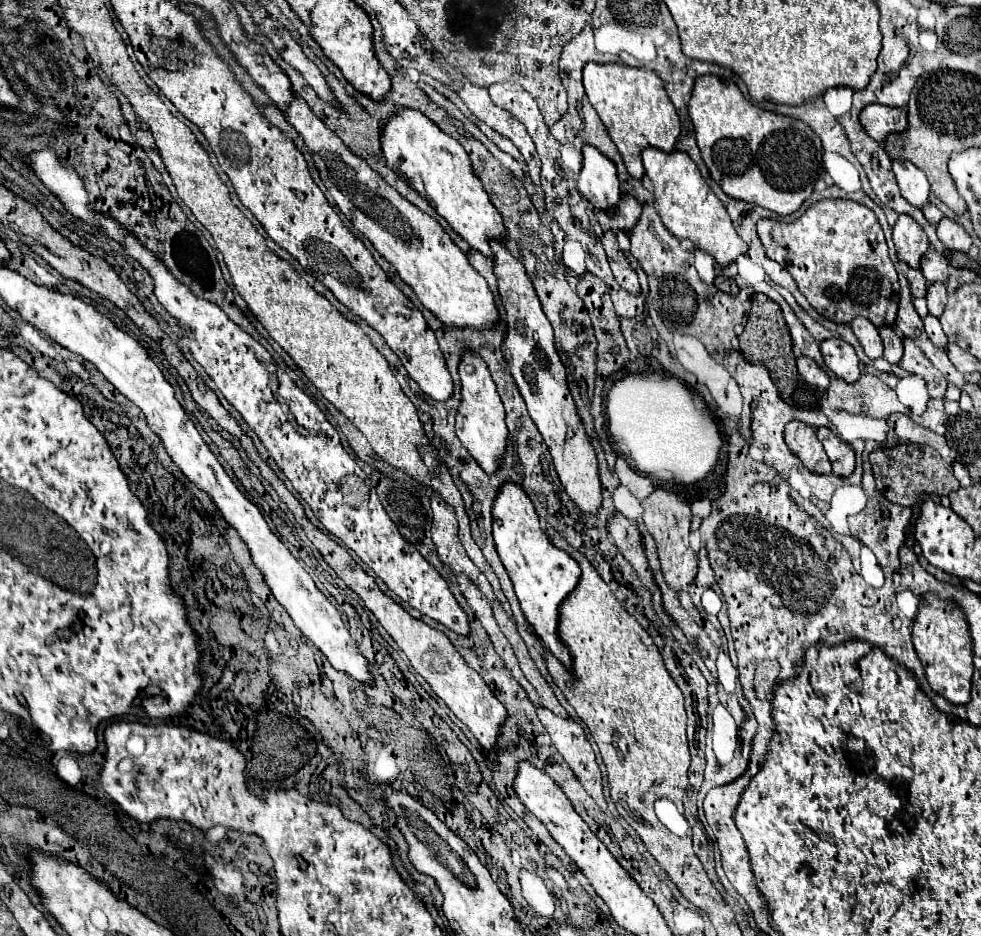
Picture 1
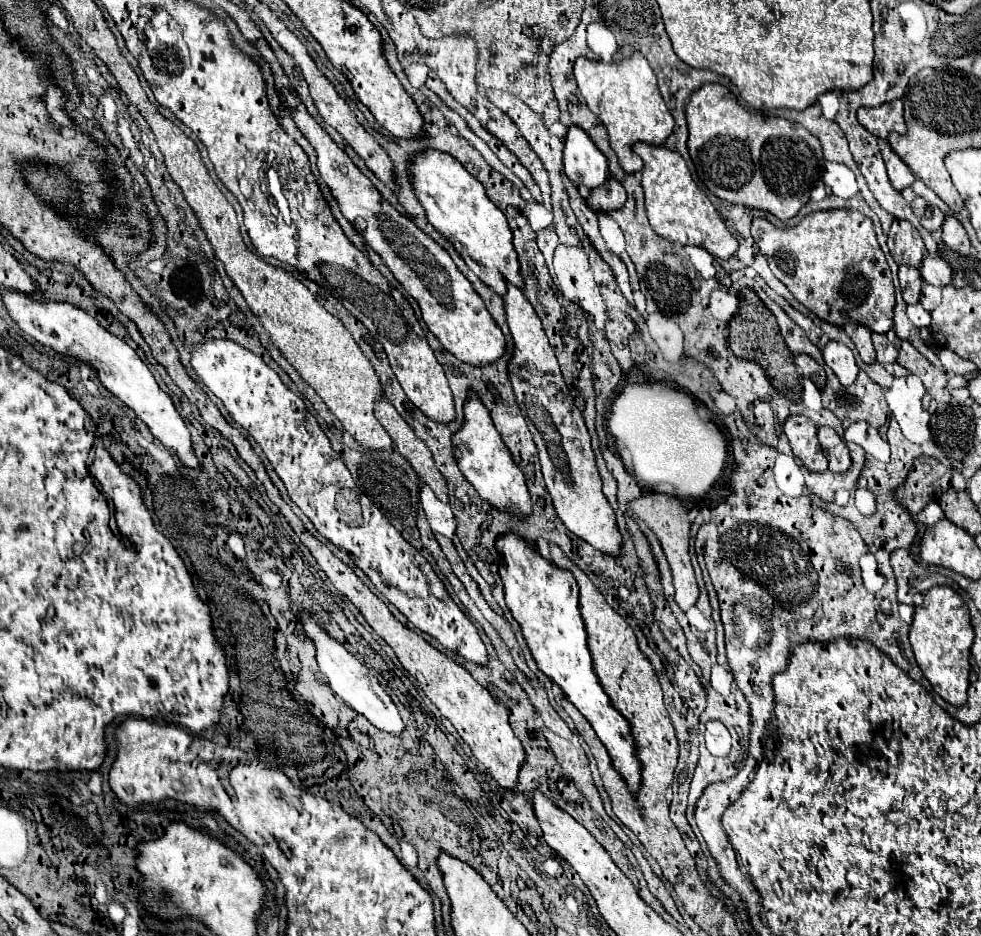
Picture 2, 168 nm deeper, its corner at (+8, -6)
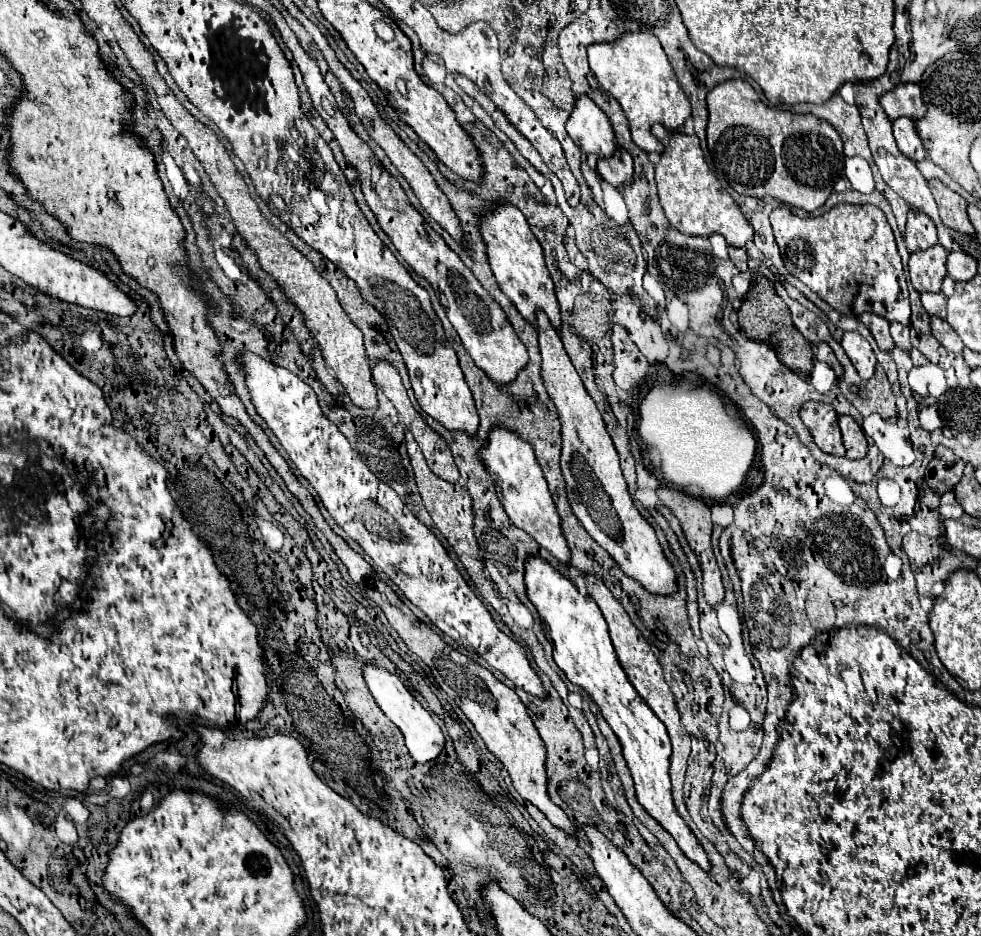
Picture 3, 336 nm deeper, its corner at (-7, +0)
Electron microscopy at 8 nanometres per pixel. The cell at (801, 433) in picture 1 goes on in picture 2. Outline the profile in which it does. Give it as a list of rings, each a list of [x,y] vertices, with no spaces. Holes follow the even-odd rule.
[[[791,415],[785,421],[785,435],[789,439],[789,445],[803,461],[803,465],[811,471],[825,471],[827,469],[827,459],[823,455],[823,449],[817,441],[817,425],[805,417],[805,415]]]

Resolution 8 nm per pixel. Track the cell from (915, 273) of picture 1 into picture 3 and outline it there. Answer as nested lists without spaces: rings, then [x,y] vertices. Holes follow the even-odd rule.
[[[940,245],[930,247],[928,251],[918,251],[910,255],[908,261],[908,271],[910,271],[910,281],[918,293],[938,293],[940,283],[946,277],[946,259],[948,251]]]

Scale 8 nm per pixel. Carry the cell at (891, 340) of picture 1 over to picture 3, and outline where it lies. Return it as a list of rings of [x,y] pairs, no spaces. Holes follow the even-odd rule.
[[[890,323],[890,333],[892,333],[892,339],[896,343],[896,347],[904,349],[904,351],[910,351],[912,349],[912,343],[910,343],[910,335],[908,335],[910,327],[906,325],[900,325],[900,323]]]

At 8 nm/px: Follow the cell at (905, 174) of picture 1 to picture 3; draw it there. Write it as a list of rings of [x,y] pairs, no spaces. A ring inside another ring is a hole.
[[[896,119],[894,121],[894,139],[898,143],[900,153],[904,153],[912,161],[922,161],[926,157],[924,145],[914,129],[914,121],[910,119]]]

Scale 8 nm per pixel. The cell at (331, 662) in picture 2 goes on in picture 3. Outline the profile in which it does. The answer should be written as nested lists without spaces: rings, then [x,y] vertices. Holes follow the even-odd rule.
[[[372,663],[362,665],[362,675],[364,675],[364,683],[370,689],[376,705],[402,731],[402,735],[406,739],[406,747],[408,747],[412,759],[416,763],[426,763],[426,761],[436,759],[440,755],[442,747],[444,747],[444,733],[434,723],[430,713],[414,699],[414,695],[410,695],[408,687],[394,673],[390,673],[388,669],[382,669],[378,665],[372,665]]]

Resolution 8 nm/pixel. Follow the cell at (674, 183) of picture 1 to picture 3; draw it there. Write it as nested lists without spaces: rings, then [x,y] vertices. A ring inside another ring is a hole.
[[[652,125],[652,135],[664,145],[664,153],[656,165],[656,183],[660,205],[664,207],[670,225],[684,235],[708,237],[712,233],[720,233],[728,245],[744,247],[754,237],[754,229],[706,165],[696,135],[690,137],[684,133],[668,133],[660,125]]]

